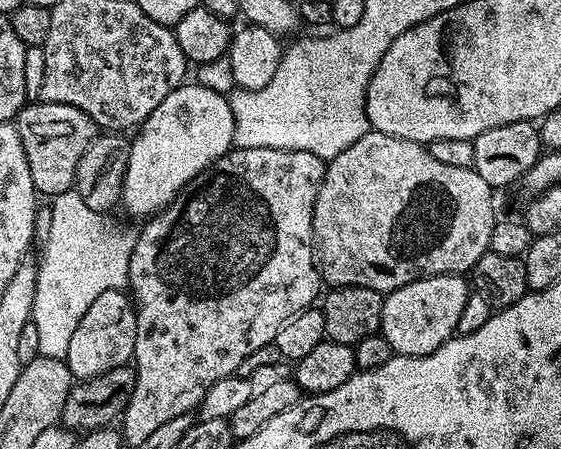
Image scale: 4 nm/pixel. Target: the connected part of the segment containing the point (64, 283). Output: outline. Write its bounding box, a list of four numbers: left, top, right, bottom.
[32,189,135,359]

